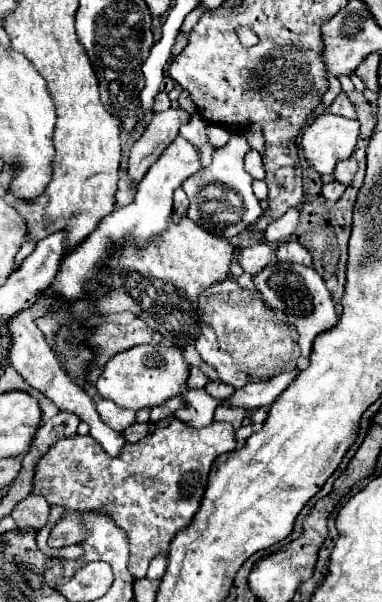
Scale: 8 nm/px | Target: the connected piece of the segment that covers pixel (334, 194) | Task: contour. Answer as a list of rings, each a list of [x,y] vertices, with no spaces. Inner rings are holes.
[[[332,181],[332,183],[328,183],[328,185],[324,185],[324,187],[322,187],[322,195],[324,195],[330,203],[338,201],[338,199],[342,197],[342,193],[344,193],[344,191],[346,191],[346,185],[336,183],[336,181]]]

